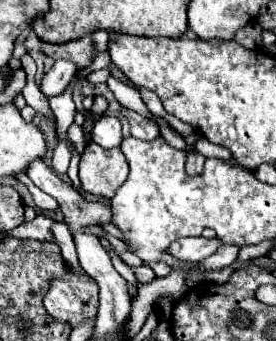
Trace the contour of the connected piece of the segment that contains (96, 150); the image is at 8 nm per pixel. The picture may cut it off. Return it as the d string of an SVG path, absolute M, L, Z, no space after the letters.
M89 143L79 163L79 179L87 193L111 199L127 179L127 161L121 149L103 149L97 143Z

